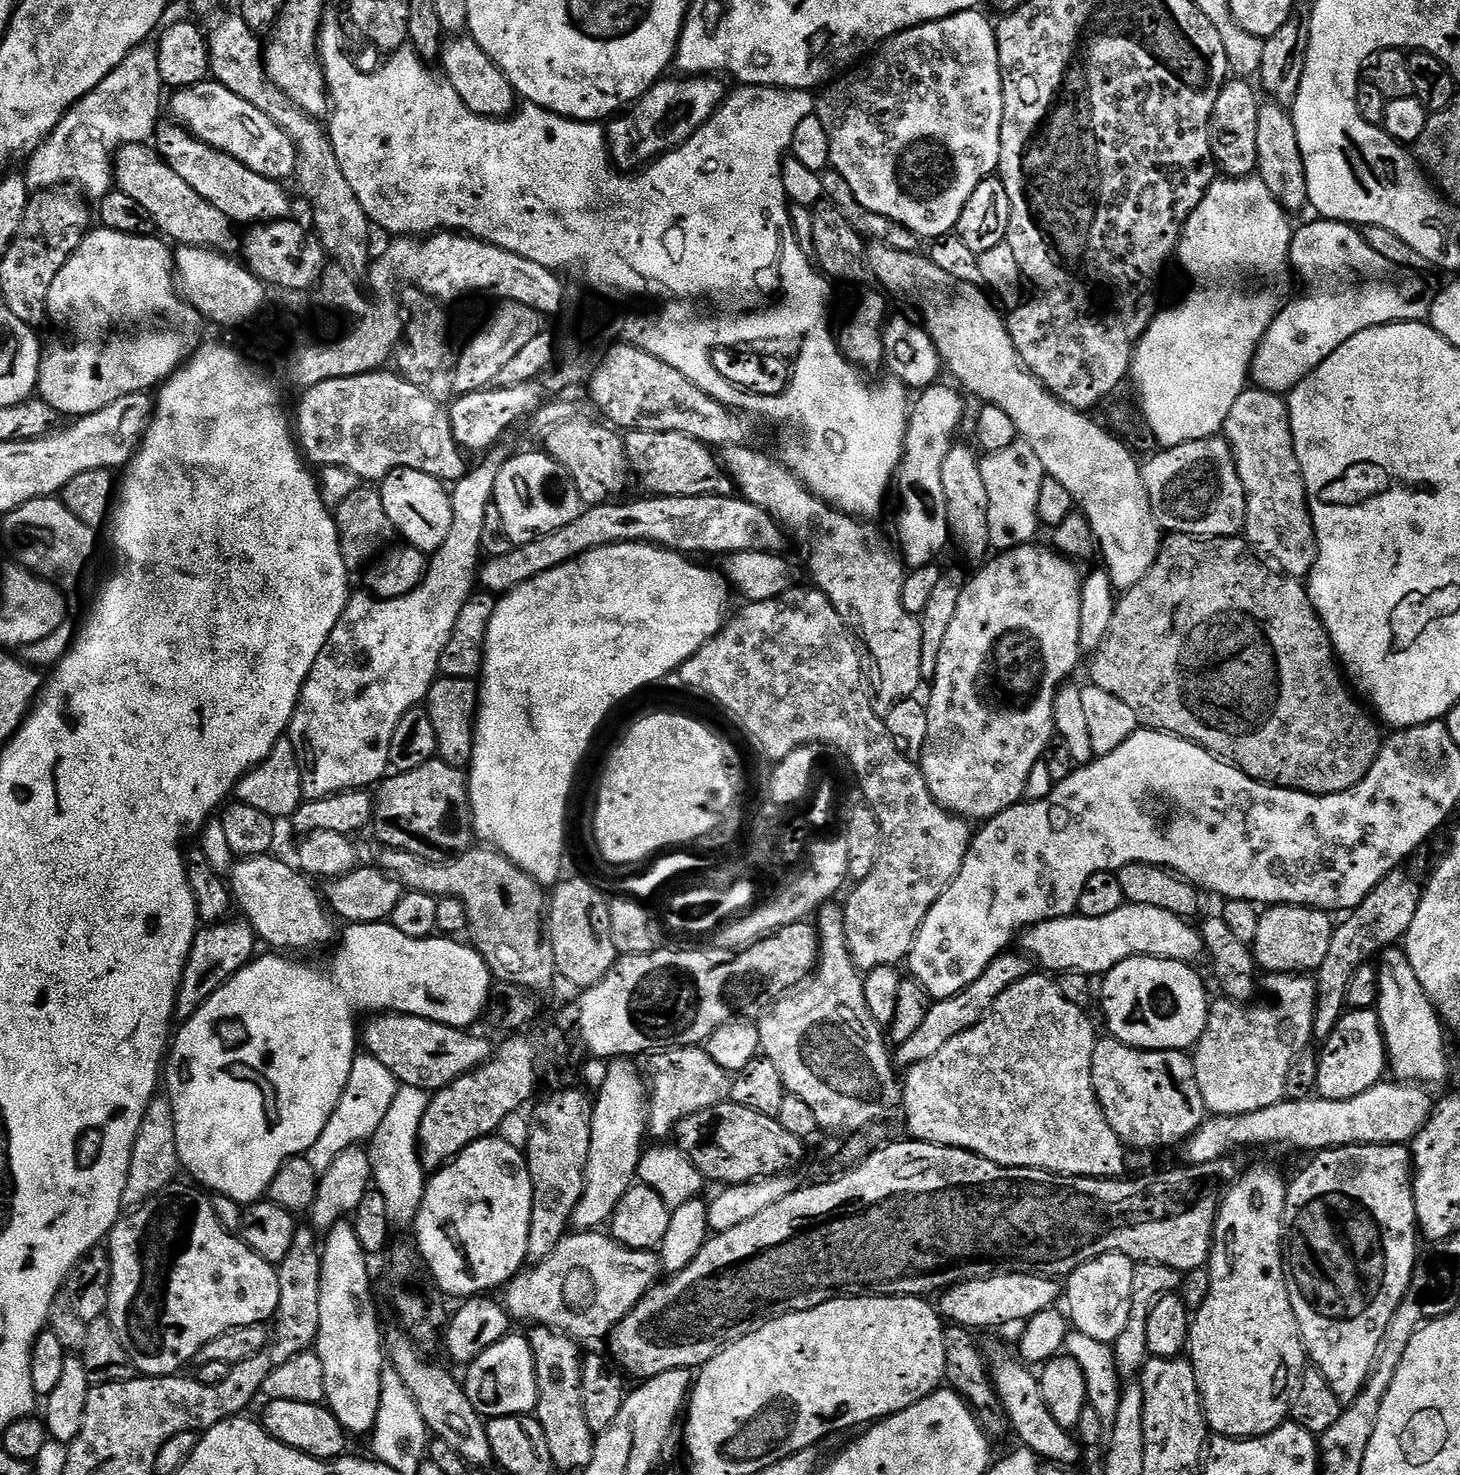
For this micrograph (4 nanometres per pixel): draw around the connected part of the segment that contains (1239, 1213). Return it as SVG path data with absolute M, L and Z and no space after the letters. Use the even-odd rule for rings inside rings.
M1258 1166L1250 1169L1221 1199L1220 1208L1216 1213L1215 1228L1212 1231L1212 1248L1209 1256L1210 1291L1206 1301L1198 1308L1189 1321L1188 1332L1188 1358L1192 1361L1195 1381L1198 1383L1200 1404L1203 1406L1204 1419L1209 1429L1219 1437L1227 1439L1252 1439L1265 1436L1279 1428L1287 1421L1291 1411L1291 1393L1299 1385L1303 1376L1308 1357L1299 1334L1299 1326L1293 1307L1290 1306L1287 1271L1283 1261L1283 1233L1284 1219L1287 1207L1287 1181L1285 1177L1278 1180L1264 1180L1266 1174L1274 1170L1270 1166Z

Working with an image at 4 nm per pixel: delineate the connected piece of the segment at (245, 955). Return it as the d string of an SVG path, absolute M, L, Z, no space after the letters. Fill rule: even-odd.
M243 918L231 920L217 922L197 931L196 941L192 943L180 989L176 995L175 1019L177 1021L190 1019L209 996L213 996L234 973L251 964L257 955L258 937L252 925Z

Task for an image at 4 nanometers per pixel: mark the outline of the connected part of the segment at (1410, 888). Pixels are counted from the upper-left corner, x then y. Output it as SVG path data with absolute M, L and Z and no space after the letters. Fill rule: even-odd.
M1397 870L1391 872L1386 878L1382 878L1382 882L1378 882L1378 886L1370 890L1368 897L1357 908L1351 909L1341 919L1345 919L1341 924L1339 921L1333 927L1330 950L1322 966L1314 973L1316 1013L1312 1034L1317 1041L1327 1040L1334 1026L1338 1026L1340 1017L1346 1011L1350 982L1355 972L1363 964L1369 963L1385 945L1399 945L1410 930L1410 922L1414 922L1414 914L1418 910L1422 884L1421 881L1416 881L1410 873L1404 871Z

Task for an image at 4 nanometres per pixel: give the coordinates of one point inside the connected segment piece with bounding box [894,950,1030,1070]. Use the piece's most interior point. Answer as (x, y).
(945, 1019)

